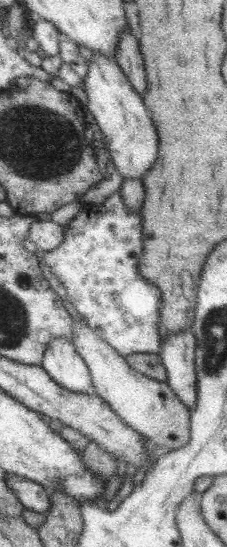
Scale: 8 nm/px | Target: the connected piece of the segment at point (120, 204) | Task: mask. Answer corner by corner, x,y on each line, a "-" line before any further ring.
119,189
119,191
107,198
103,204
94,206
91,203
87,203
87,207
86,215
78,217
69,227
67,227
67,238
65,243
53,252
45,252
44,262
53,269
53,272
61,279
61,282
65,284
65,287
69,290
70,302
84,317
84,320
95,329
95,332
97,332
101,338
104,338
111,346
114,346
119,353
123,354
125,357
133,356
133,354
137,353
160,354
164,350
163,331
159,330
159,322
162,320
163,292
161,292
159,286
155,286
155,284
151,284
149,280
145,280
142,275
142,270
139,268
147,246
146,224
145,219
143,219
143,214
135,210
130,210
130,207
127,206
126,199
123,198
122,189

